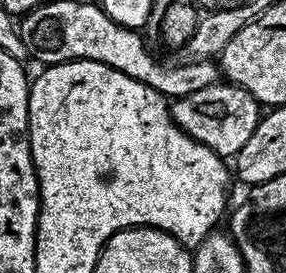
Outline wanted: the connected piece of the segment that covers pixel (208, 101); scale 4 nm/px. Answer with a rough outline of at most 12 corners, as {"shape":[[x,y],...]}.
{"shape":[[218,81],[174,98],[195,141],[236,157],[263,114],[247,89]]}

